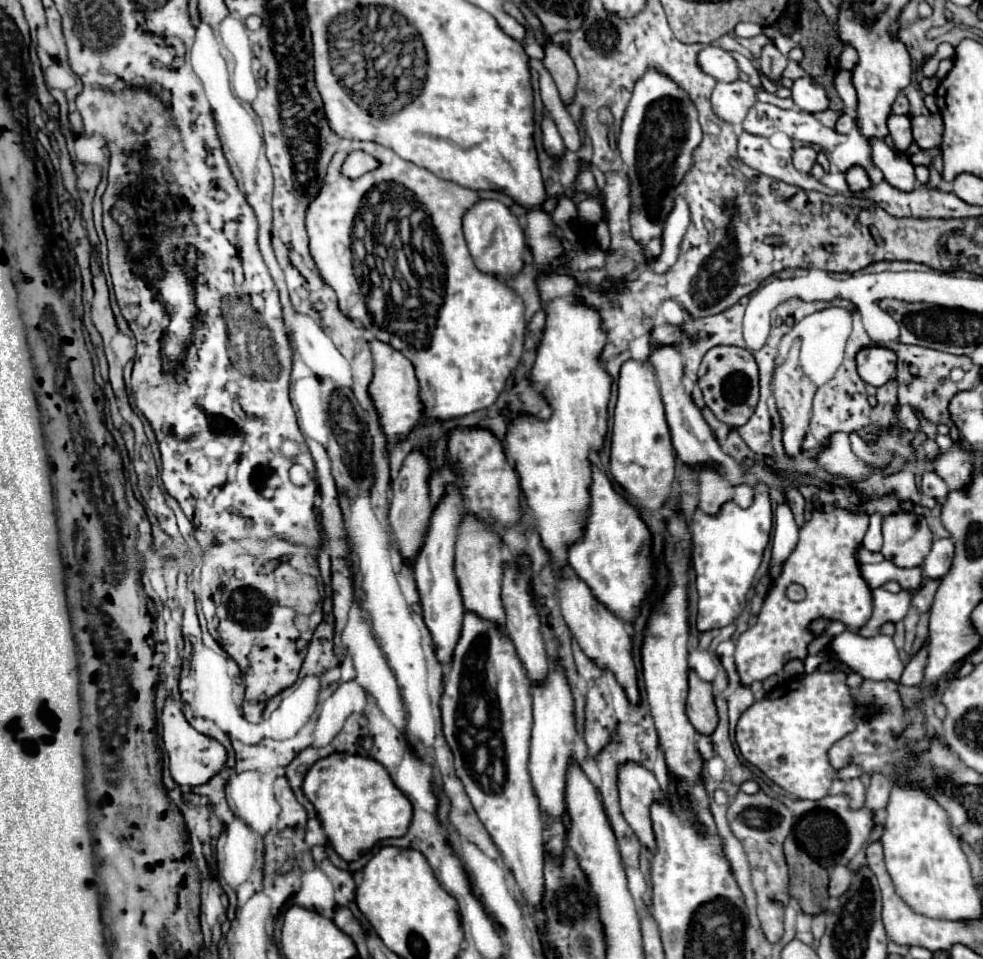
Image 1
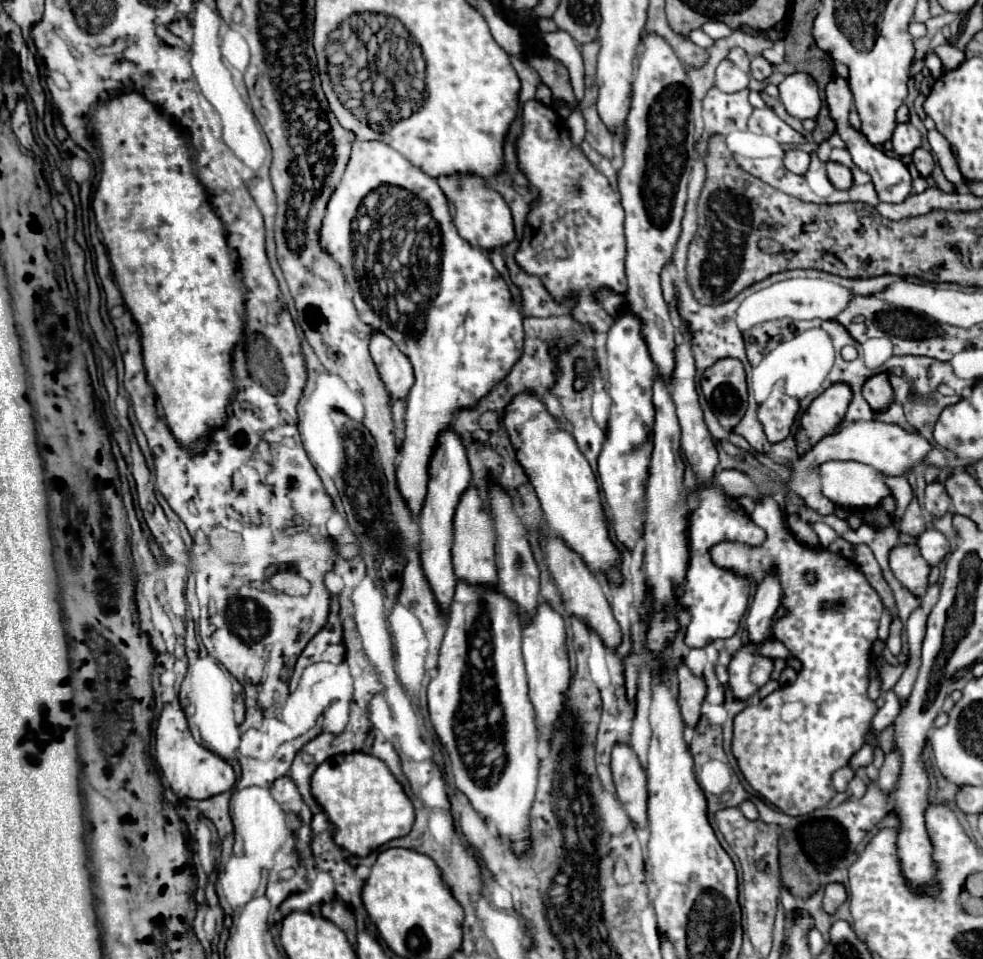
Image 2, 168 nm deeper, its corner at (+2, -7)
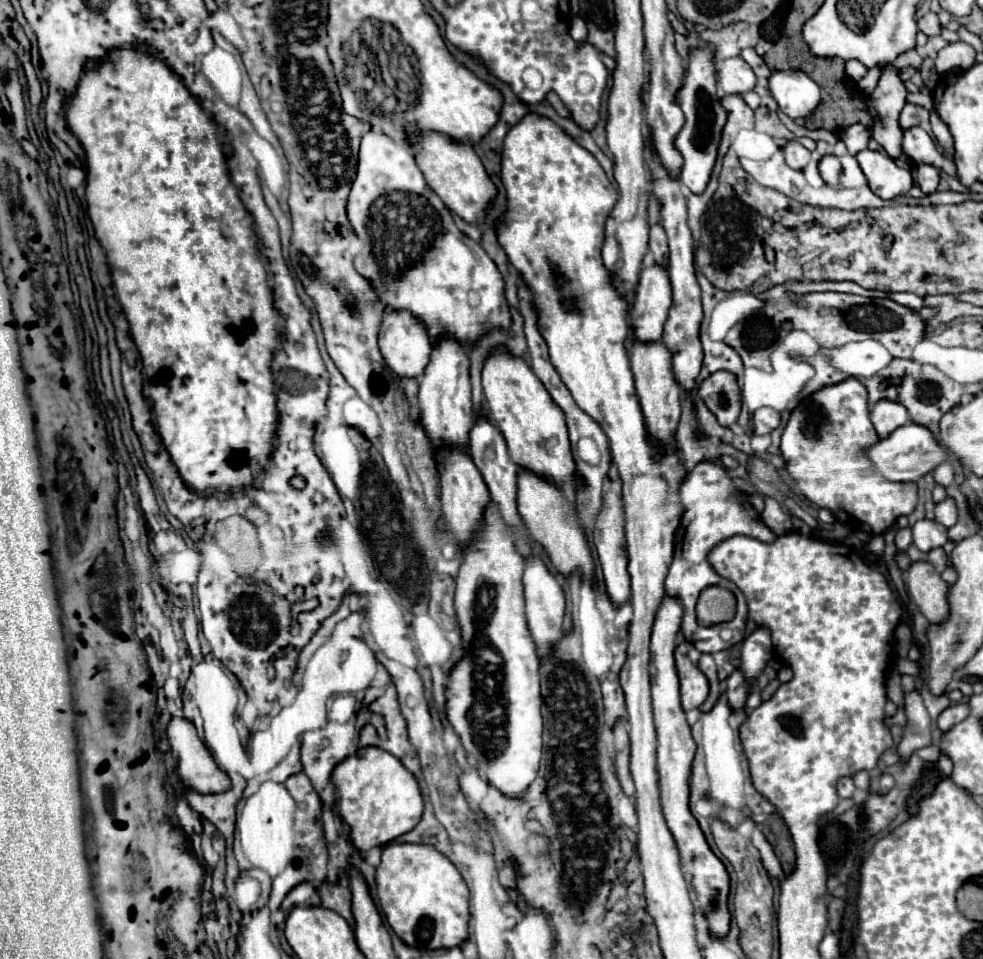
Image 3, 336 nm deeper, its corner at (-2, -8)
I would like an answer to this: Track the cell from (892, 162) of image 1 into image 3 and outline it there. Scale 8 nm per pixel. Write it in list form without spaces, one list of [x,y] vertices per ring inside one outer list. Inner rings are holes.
[[[863,150],[857,156],[857,162],[867,176],[869,188],[883,200],[891,200],[895,196],[907,194],[913,186],[911,172],[907,168],[899,168],[895,160],[885,156],[883,152]]]

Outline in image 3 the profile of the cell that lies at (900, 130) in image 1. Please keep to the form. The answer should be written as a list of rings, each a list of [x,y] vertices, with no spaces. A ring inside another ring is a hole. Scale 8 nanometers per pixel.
[[[913,126],[909,130],[905,130],[903,134],[903,152],[915,162],[915,164],[929,164],[929,166],[935,166],[947,174],[951,174],[953,178],[957,178],[955,174],[955,166],[953,166],[953,160],[951,158],[945,158],[935,142],[931,140],[931,136],[919,128],[919,126]]]

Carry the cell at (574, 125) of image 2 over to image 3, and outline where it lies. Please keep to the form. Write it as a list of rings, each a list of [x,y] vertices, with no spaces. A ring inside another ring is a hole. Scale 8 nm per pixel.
[[[579,16],[573,18],[573,22],[571,22],[571,34],[573,34],[573,38],[575,38],[577,42],[583,42],[583,40],[585,40],[585,36],[587,36],[587,26],[585,26],[585,20],[583,20],[583,18],[579,18]]]

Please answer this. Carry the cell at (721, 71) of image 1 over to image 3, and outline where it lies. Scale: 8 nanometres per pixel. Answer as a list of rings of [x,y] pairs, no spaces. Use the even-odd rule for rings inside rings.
[[[727,58],[719,64],[719,86],[725,94],[743,94],[753,90],[755,74],[743,58]]]

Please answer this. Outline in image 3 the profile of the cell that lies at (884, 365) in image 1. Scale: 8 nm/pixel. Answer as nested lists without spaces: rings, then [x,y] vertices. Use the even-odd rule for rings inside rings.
[[[881,400],[871,410],[871,422],[881,438],[887,438],[893,430],[899,426],[905,426],[909,422],[909,412],[905,406],[889,400]]]

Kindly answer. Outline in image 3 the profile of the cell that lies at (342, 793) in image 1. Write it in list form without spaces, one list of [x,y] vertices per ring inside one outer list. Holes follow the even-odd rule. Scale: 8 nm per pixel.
[[[377,746],[361,748],[359,756],[345,758],[333,770],[333,782],[337,782],[339,792],[339,814],[351,826],[351,840],[361,852],[385,846],[413,830],[421,820],[423,798],[419,784],[403,762],[387,750]]]

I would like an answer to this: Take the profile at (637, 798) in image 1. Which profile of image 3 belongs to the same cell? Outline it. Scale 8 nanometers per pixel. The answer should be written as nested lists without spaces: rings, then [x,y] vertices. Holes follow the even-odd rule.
[[[619,718],[615,724],[615,768],[621,788],[627,796],[635,794],[633,778],[629,774],[629,728],[627,718]]]

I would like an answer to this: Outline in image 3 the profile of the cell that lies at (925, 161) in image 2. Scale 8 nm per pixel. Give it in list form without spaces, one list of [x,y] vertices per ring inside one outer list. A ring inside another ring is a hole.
[[[917,166],[917,184],[925,194],[933,194],[939,184],[939,170],[935,166]]]

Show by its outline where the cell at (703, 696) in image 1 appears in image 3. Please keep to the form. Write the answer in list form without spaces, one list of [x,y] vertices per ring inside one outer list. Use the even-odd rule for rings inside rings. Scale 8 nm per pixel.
[[[679,650],[675,652],[675,662],[677,662],[677,672],[681,680],[681,704],[685,710],[699,708],[707,694],[709,694],[709,682],[705,674]]]

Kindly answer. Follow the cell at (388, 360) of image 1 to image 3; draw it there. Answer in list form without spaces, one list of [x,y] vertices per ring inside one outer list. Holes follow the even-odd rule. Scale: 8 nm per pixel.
[[[387,310],[381,322],[379,330],[379,348],[383,358],[387,360],[389,368],[399,376],[399,378],[421,378],[429,354],[431,354],[431,342],[427,336],[427,328],[421,318],[417,318],[409,310]]]

